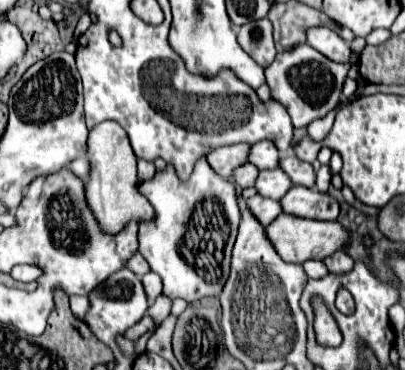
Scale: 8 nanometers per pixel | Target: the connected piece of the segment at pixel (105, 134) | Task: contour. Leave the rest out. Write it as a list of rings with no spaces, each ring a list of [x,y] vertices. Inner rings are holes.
[[[106,120],[90,128],[86,150],[88,150],[88,160],[90,160],[90,174],[84,184],[84,194],[86,194],[88,208],[92,210],[102,232],[118,234],[124,230],[128,222],[140,224],[140,222],[152,220],[154,208],[138,190],[140,180],[136,172],[136,156],[132,152],[132,146],[124,128],[112,120]]]

